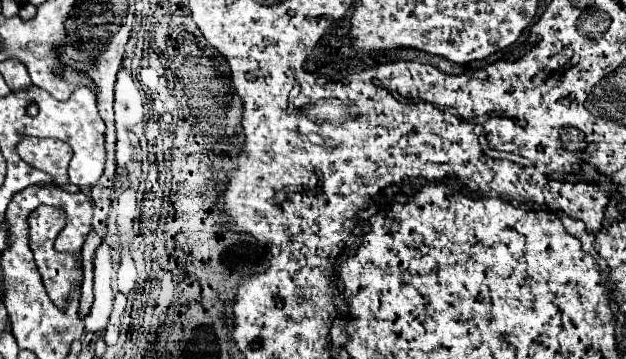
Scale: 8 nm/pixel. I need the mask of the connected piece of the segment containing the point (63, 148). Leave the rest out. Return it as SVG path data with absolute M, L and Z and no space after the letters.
M25 137L21 145L17 145L17 153L25 163L53 175L57 185L67 183L67 165L73 157L73 151L69 145L65 145L65 141Z

